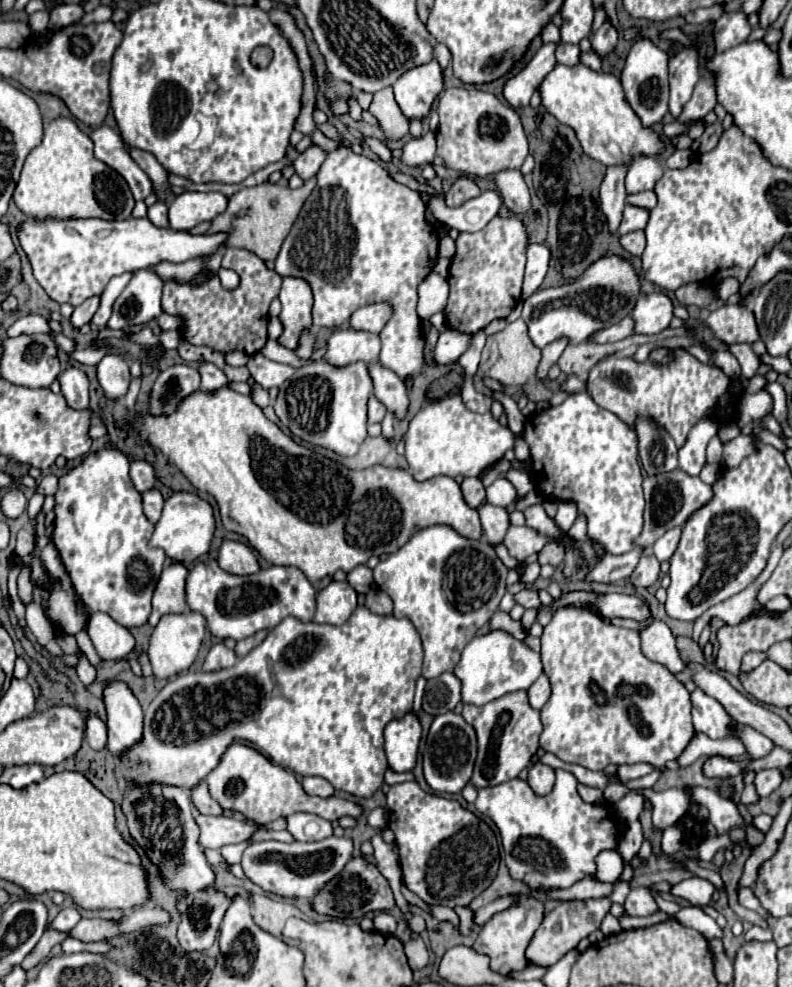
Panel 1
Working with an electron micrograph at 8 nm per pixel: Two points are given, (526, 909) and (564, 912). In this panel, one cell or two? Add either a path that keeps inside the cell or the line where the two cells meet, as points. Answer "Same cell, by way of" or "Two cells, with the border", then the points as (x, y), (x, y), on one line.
Two cells, with the border (528, 965), (525, 951), (535, 931), (542, 923), (544, 913)

